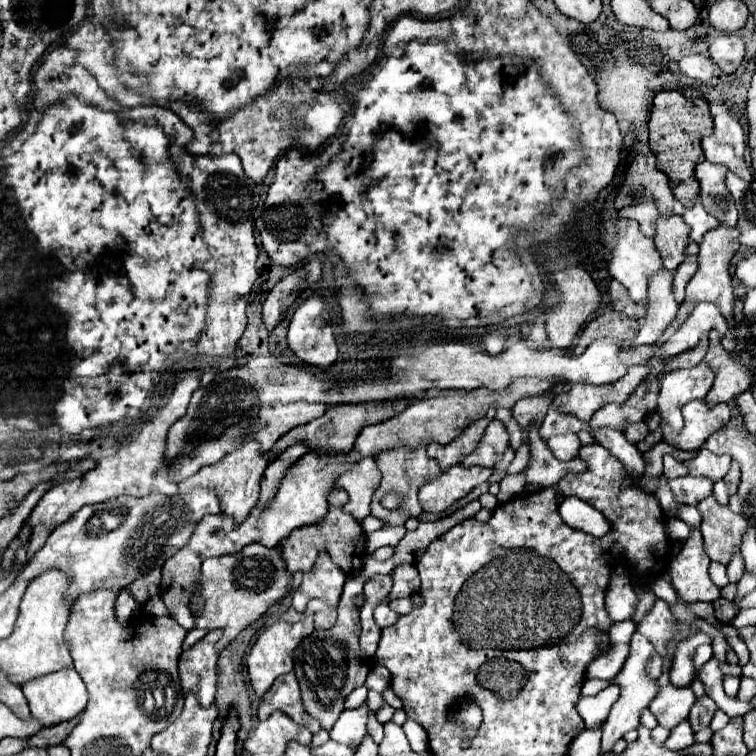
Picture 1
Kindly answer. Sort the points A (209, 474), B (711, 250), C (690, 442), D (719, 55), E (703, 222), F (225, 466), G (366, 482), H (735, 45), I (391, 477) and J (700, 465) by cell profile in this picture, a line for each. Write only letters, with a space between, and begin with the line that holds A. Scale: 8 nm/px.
A F
B
C
D H
E
G
I
J

